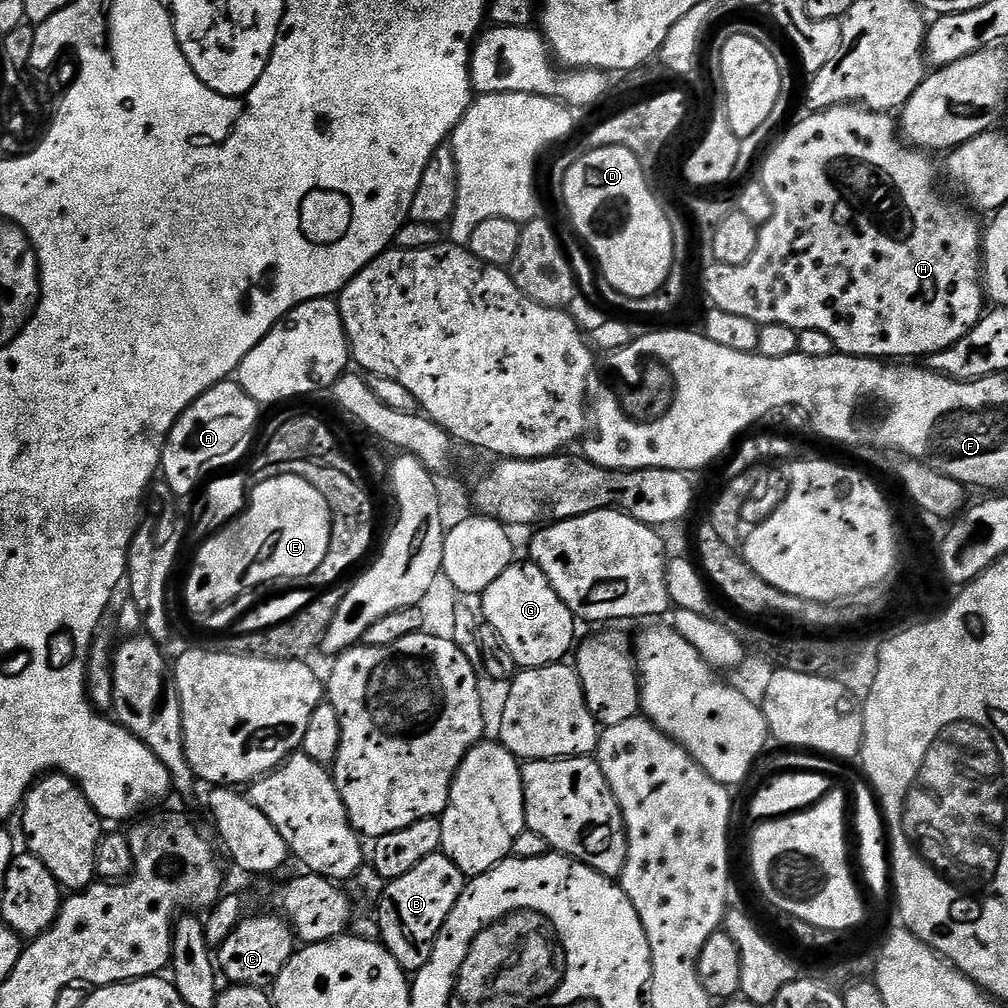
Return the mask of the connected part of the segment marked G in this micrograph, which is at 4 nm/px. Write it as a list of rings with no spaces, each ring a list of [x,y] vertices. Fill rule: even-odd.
[[[513,562],[479,597],[478,603],[485,625],[498,630],[498,638],[506,642],[510,658],[514,658],[517,669],[541,668],[561,663],[564,656],[573,651],[578,621],[572,611],[558,598],[554,586],[542,574],[537,564]]]

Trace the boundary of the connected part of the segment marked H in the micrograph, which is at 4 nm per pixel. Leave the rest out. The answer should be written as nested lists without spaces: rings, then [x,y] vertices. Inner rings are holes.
[[[839,104],[833,108],[827,108],[824,112],[812,112],[808,114],[805,120],[798,121],[769,150],[768,157],[765,158],[764,165],[761,166],[760,173],[758,173],[760,183],[766,186],[766,194],[770,194],[770,202],[774,202],[774,214],[770,218],[770,222],[759,225],[760,237],[758,238],[758,246],[755,248],[754,254],[750,254],[750,258],[745,264],[709,263],[709,268],[704,272],[704,292],[708,295],[709,300],[707,303],[718,310],[726,310],[726,314],[739,314],[741,318],[750,318],[750,322],[761,326],[765,324],[781,324],[782,326],[790,326],[795,332],[799,333],[805,332],[806,330],[822,330],[822,334],[827,334],[830,337],[830,342],[834,342],[836,352],[846,356],[870,356],[873,358],[912,358],[908,356],[921,356],[921,358],[927,358],[935,352],[941,352],[950,346],[954,346],[980,321],[981,316],[986,311],[986,293],[982,279],[982,224],[976,221],[978,219],[977,213],[967,203],[961,202],[959,199],[957,199],[958,201],[947,200],[940,193],[940,188],[936,185],[936,168],[932,165],[932,160],[933,157],[931,155],[925,154],[921,149],[912,147],[911,144],[902,139],[898,131],[897,121],[889,113],[871,112],[866,107],[854,104]],[[884,236],[912,236],[912,238],[906,244],[896,244],[896,242],[886,242]]]

